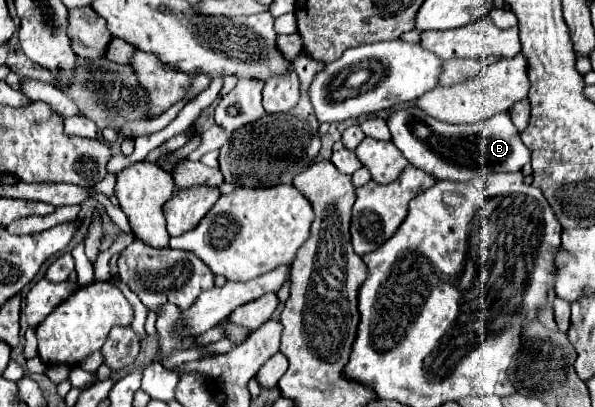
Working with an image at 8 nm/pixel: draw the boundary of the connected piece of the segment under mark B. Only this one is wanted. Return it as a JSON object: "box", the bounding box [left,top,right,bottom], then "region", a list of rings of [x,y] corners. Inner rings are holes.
{"box":[386,106,532,182],"region":[[[408,106],[408,108],[392,112],[386,118],[386,124],[392,132],[392,142],[396,144],[398,150],[402,150],[406,160],[410,164],[430,172],[438,180],[464,182],[464,168],[474,170],[478,174],[484,174],[484,172],[520,172],[520,168],[532,160],[532,152],[530,152],[530,148],[526,148],[526,144],[522,144],[520,132],[512,124],[508,110],[498,112],[498,116],[492,116],[484,122],[478,122],[478,124],[446,124],[446,122],[434,120],[432,116],[426,116],[426,112],[418,112],[418,108],[414,108],[414,106]]]}

